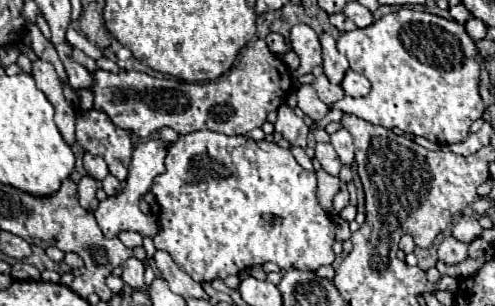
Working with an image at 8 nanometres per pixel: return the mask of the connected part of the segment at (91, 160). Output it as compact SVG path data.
M84 153L84 169L90 177L94 177L96 181L102 181L108 175L108 167L106 161L102 157L94 157L90 153Z

